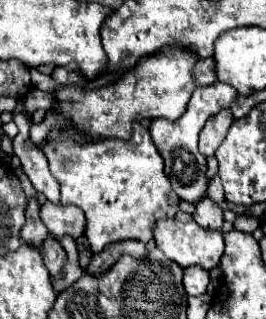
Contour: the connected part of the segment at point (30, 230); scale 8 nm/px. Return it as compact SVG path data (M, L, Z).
M38 197L28 199L28 207L26 207L26 223L20 231L20 237L36 247L40 247L40 243L48 237L48 229L44 227L42 219L40 219L40 203Z

